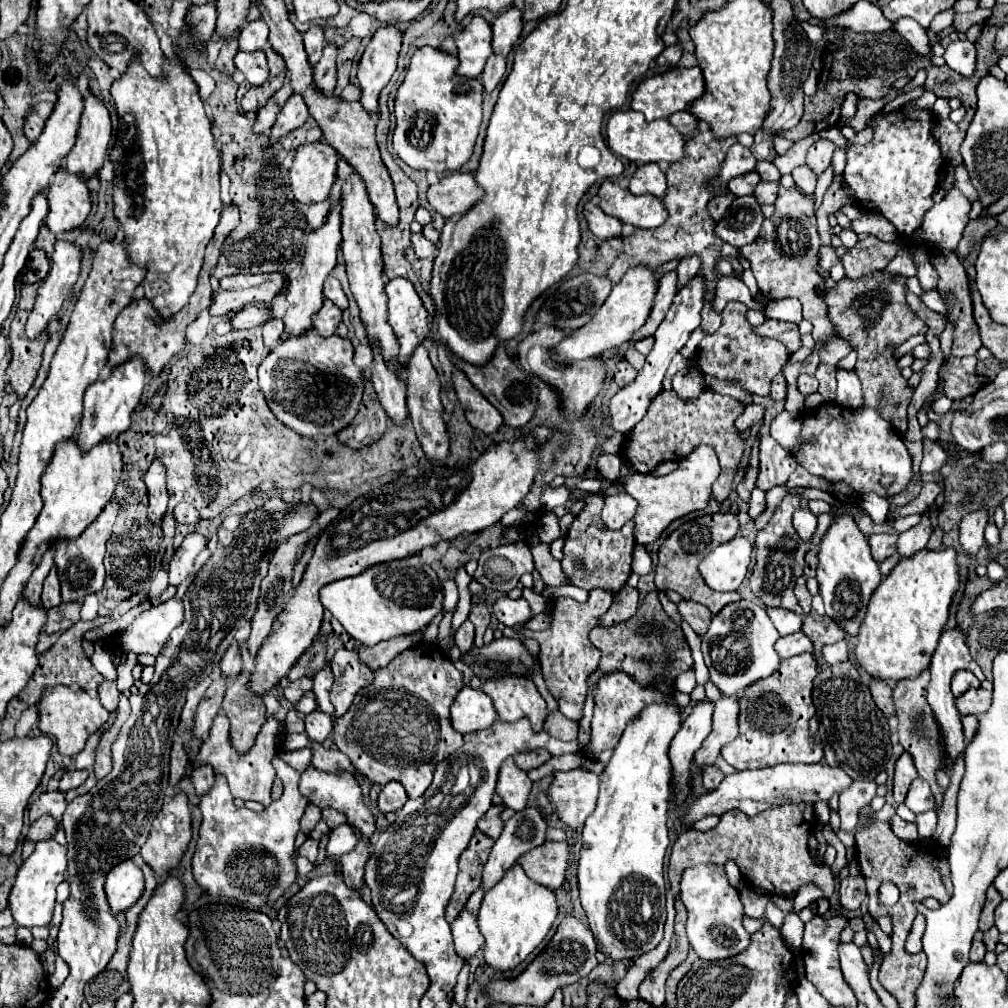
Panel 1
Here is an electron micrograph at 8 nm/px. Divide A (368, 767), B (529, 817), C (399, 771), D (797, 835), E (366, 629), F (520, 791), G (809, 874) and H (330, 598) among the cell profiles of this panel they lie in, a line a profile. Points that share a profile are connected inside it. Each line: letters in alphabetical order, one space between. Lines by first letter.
A C
B
D G
E H
F

